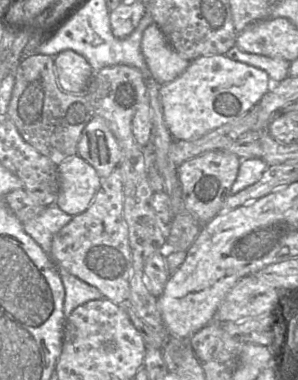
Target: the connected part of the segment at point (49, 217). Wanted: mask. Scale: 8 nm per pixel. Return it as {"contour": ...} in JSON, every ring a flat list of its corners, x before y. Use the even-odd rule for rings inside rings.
{"contour":[[50,205,33,219,23,223,23,227,44,252,50,255,54,235,72,218,73,216,63,212,58,206]]}

